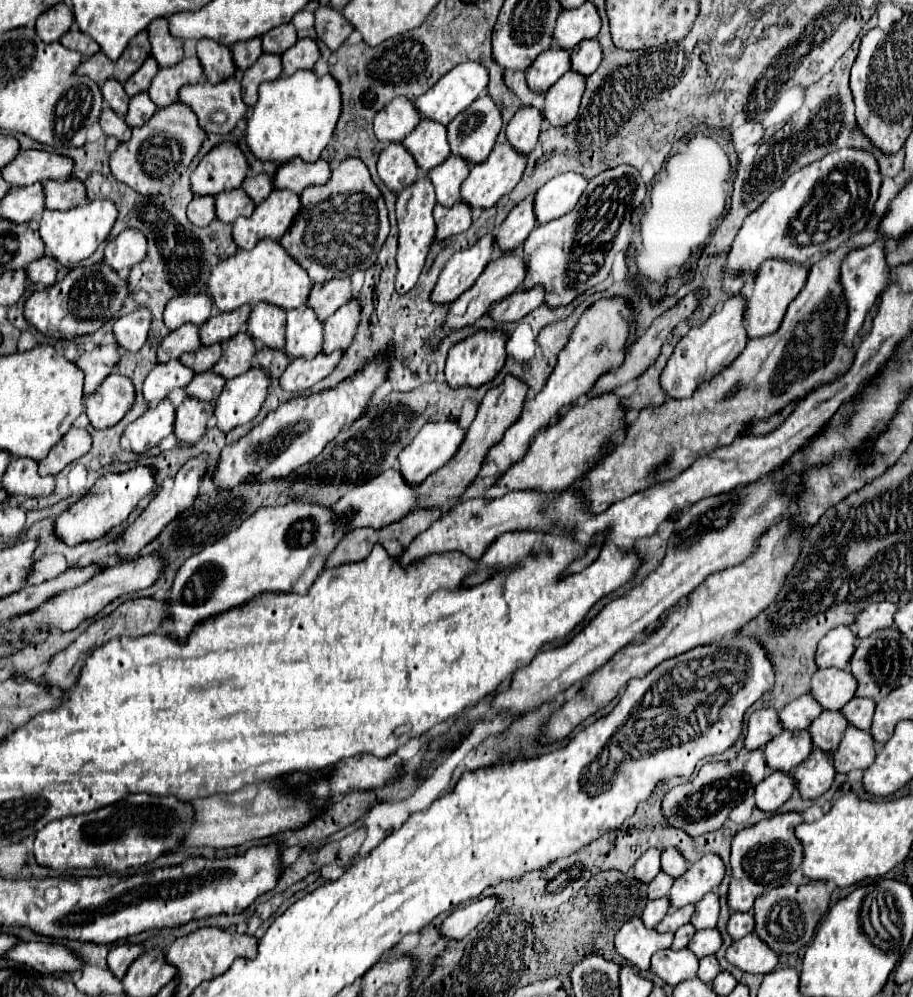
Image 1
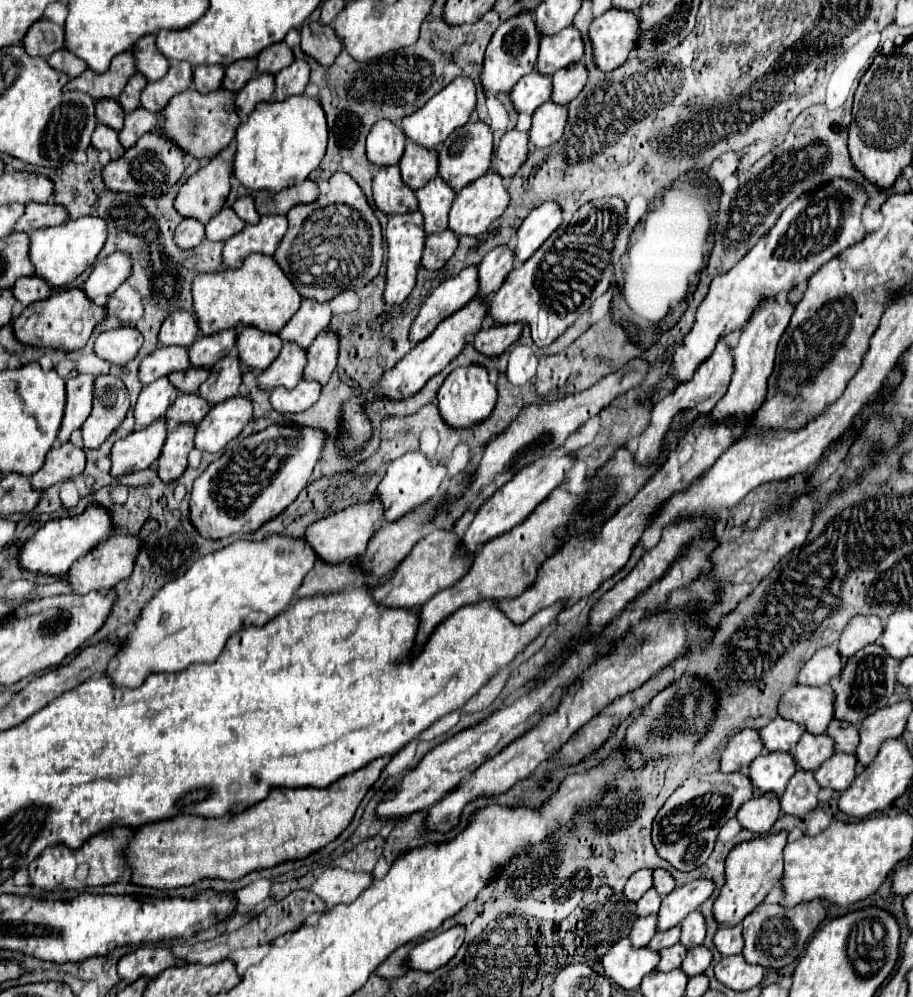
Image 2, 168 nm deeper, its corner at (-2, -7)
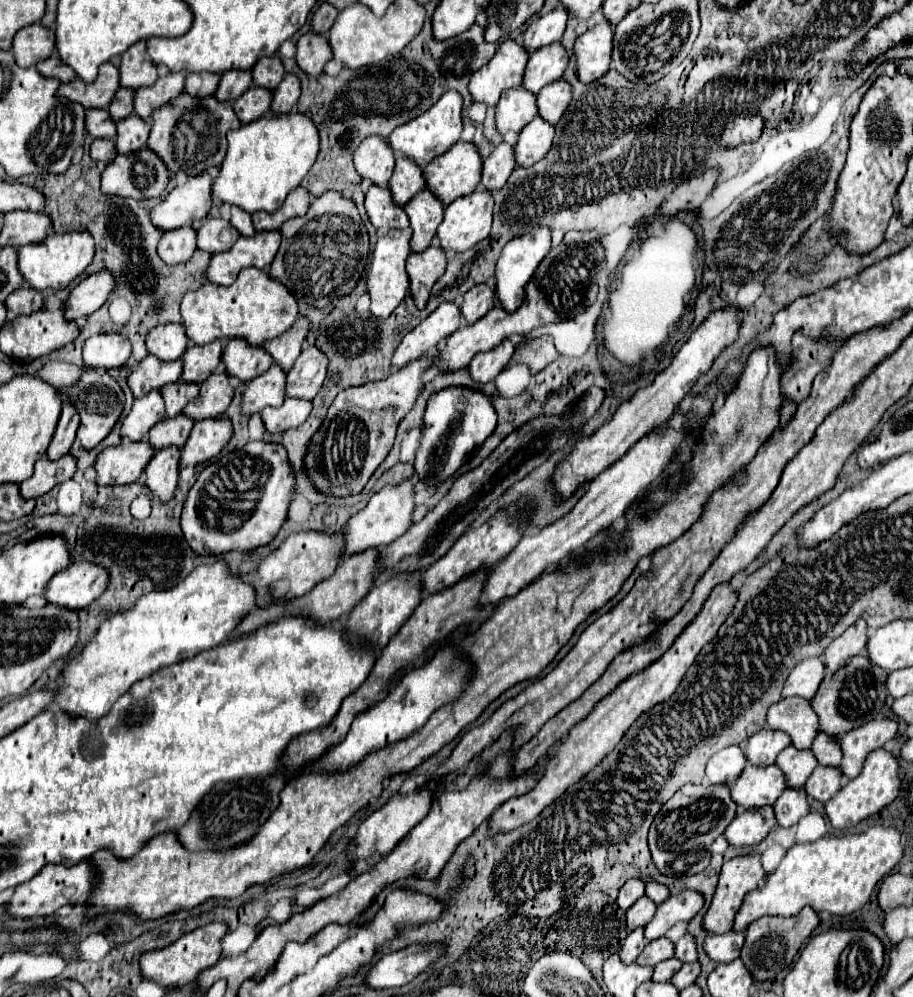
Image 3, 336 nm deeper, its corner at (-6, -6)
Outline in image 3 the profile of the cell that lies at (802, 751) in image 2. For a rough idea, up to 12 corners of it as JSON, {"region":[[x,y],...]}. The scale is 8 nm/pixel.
{"region":[[810,748],[778,754],[790,788],[802,788],[818,766]]}

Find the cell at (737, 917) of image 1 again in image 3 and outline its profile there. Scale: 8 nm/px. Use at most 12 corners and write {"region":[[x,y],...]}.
{"region":[[742,932],[708,934],[704,950],[714,962],[732,962],[744,944]]}

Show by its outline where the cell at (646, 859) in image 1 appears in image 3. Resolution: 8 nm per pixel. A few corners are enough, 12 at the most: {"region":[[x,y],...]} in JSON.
{"region":[[628,880],[618,894],[618,906],[628,910],[642,894],[644,882]]}

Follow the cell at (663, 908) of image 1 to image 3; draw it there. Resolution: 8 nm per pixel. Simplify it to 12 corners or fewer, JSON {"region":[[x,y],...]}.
{"region":[[644,928],[628,934],[620,956],[634,962],[646,946]]}

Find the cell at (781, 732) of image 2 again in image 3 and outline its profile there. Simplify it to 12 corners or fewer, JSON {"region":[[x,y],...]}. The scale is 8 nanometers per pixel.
{"region":[[764,728],[748,740],[750,764],[768,766],[790,744],[786,732]]}

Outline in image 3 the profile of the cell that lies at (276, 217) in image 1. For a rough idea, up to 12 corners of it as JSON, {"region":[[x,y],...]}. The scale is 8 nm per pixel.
{"region":[[278,230],[242,236],[214,254],[210,282],[230,286],[248,266],[268,270]]}

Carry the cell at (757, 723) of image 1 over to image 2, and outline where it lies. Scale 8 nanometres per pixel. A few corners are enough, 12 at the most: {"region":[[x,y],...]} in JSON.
{"region":[[758,731],[734,735],[720,755],[722,773],[744,773],[764,751]]}

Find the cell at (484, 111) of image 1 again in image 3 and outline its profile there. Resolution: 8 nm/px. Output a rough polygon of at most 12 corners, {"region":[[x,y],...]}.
{"region":[[456,142],[424,168],[428,188],[450,204],[476,190],[482,154]]}

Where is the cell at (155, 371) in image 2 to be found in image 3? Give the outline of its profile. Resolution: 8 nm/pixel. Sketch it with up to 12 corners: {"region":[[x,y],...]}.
{"region":[[146,356],[128,376],[140,398],[182,376],[182,360],[166,362]]}

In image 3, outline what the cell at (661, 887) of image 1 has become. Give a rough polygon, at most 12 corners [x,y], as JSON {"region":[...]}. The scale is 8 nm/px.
{"region":[[642,896],[626,910],[630,930],[646,926],[656,912],[656,904]]}

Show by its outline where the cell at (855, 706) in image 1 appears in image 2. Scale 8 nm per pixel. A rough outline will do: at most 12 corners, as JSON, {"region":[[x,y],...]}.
{"region":[[830,721],[826,735],[834,753],[854,753],[858,727]]}

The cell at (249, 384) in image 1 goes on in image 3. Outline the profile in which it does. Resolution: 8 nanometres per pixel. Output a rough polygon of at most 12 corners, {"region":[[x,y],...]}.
{"region":[[226,416],[198,420],[182,446],[184,468],[214,458],[234,434]]}

